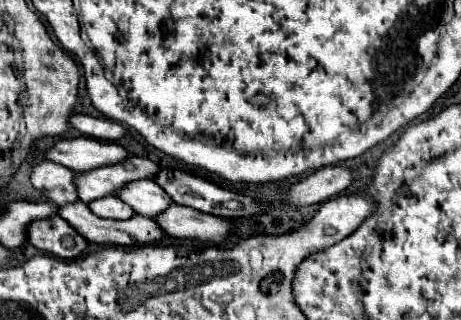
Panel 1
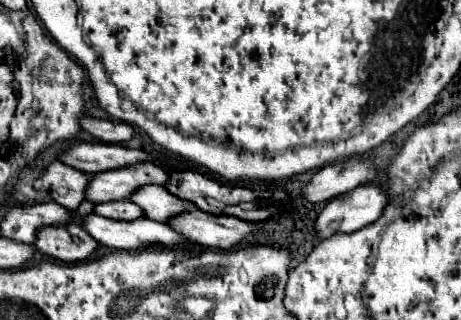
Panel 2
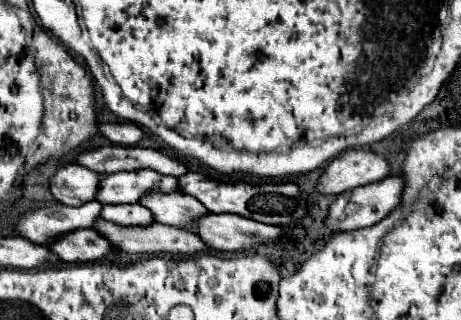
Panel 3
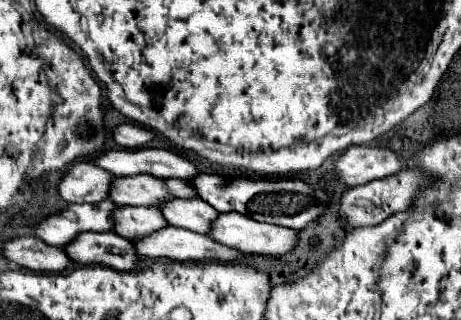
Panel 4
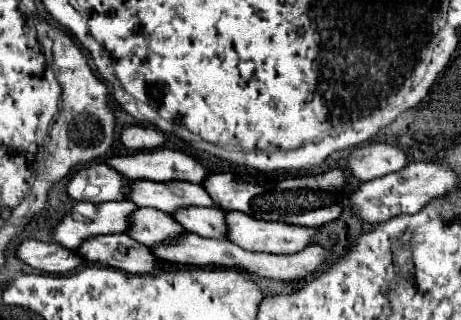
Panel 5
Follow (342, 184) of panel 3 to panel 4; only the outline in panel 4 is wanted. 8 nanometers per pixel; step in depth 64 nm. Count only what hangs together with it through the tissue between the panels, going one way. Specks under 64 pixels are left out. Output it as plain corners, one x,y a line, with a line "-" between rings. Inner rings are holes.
350,146
336,162
336,178
350,188
386,178
400,170
400,158
390,148
380,146

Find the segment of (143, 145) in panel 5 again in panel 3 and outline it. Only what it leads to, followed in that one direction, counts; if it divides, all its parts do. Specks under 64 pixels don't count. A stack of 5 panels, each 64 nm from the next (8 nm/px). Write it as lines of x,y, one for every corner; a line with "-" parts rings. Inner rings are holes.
132,122
100,124
100,134
106,136
112,144
118,144
118,146
136,146
144,138
142,128
132,124

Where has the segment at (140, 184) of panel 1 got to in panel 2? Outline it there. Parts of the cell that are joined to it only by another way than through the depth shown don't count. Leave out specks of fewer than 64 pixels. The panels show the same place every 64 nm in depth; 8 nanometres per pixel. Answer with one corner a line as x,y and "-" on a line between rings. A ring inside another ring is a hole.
148,184
148,188
142,188
140,192
136,192
136,196
132,196
132,202
138,204
140,208
144,208
146,216
156,220
156,222
168,222
178,214
184,214
188,210
188,206
194,206
186,200
180,200
178,196
172,196
166,188
160,186
152,186

